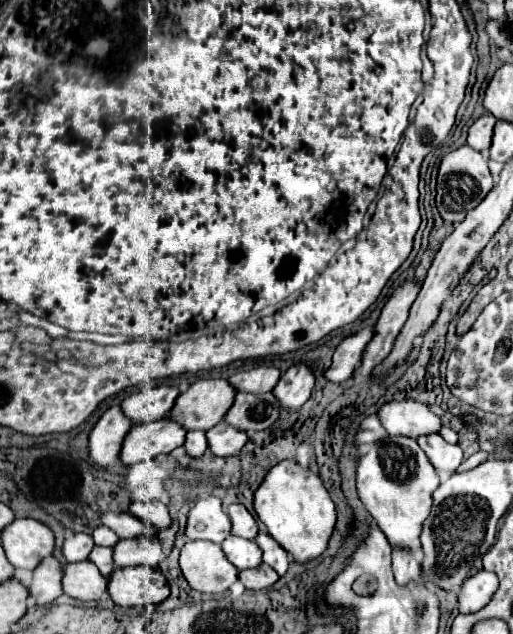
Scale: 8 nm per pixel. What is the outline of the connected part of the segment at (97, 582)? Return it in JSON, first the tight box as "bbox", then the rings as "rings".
{"bbox":[62,561,108,601],"rings":[[[90,561],[68,563],[62,577],[64,593],[78,601],[100,601],[106,595],[108,581]]]}

